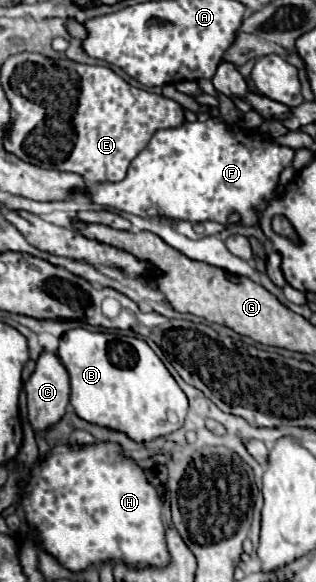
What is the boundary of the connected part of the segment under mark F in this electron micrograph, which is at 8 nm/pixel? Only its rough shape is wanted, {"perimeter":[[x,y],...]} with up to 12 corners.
{"perimeter":[[211,117],[157,131],[123,181],[139,217],[255,225],[295,151]]}

